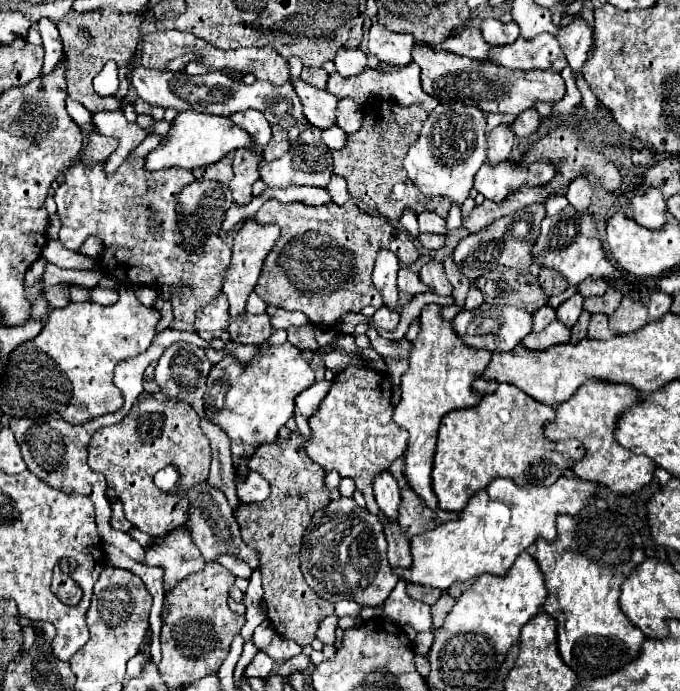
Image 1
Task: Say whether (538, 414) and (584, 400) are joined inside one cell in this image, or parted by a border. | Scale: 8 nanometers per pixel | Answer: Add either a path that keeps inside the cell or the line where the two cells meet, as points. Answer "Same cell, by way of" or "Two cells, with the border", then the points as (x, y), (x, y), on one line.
Two cells, with the border (555, 407), (556, 417), (544, 424), (544, 436), (555, 441), (565, 439), (580, 441), (585, 448), (584, 458), (573, 463), (569, 469)

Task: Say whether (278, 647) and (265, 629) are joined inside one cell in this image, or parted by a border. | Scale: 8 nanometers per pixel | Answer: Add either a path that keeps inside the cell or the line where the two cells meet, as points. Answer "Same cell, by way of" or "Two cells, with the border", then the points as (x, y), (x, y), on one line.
Two cells, with the border (261, 650), (263, 649), (263, 647), (265, 647), (265, 645), (269, 644), (269, 641), (272, 641), (272, 638), (276, 633)

